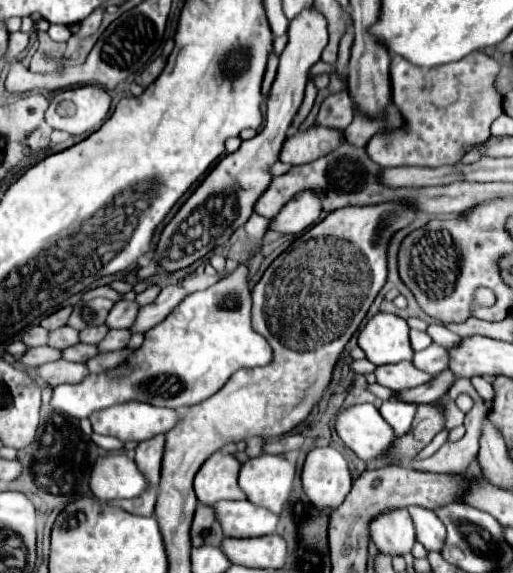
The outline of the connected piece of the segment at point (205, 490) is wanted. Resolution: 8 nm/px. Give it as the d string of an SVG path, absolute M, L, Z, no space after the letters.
M214 452L194 478L196 498L208 506L220 500L246 500L246 494L238 486L240 468L242 464L234 456Z

